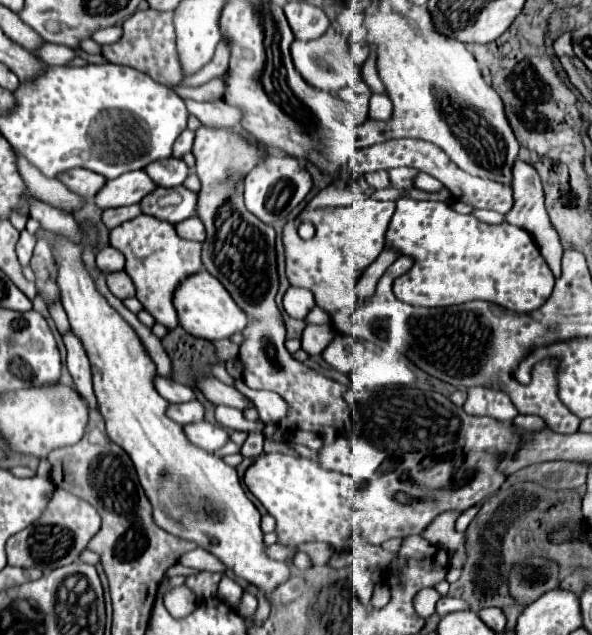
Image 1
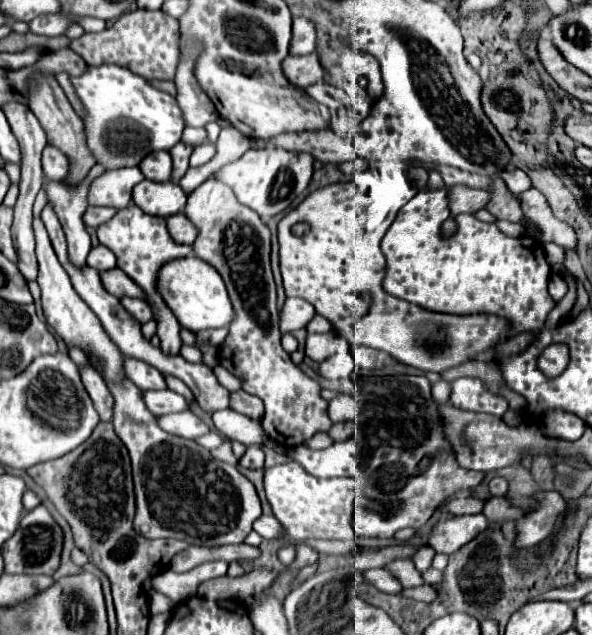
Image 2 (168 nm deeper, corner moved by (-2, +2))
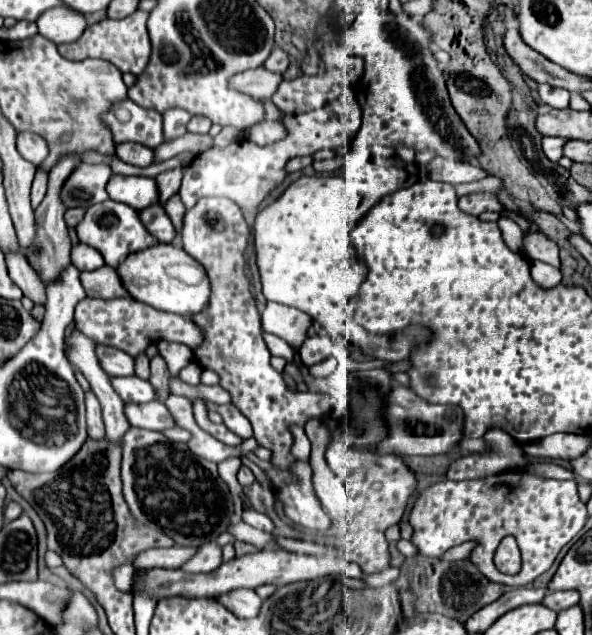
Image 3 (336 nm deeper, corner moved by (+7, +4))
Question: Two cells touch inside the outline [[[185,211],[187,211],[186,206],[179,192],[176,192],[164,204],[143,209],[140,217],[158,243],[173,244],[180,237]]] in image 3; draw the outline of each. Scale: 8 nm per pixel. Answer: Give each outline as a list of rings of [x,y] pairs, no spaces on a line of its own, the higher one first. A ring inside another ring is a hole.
[[[179,192],[172,194],[172,197],[169,197],[168,201],[163,204],[163,207],[166,213],[168,213],[170,220],[172,220],[173,225],[175,225],[176,232],[180,233],[187,209],[184,206],[184,202],[182,202]]]
[[[163,204],[143,209],[140,217],[144,226],[147,226],[149,233],[158,240],[158,243],[173,244],[178,241],[180,233],[176,232],[175,225],[170,220]]]

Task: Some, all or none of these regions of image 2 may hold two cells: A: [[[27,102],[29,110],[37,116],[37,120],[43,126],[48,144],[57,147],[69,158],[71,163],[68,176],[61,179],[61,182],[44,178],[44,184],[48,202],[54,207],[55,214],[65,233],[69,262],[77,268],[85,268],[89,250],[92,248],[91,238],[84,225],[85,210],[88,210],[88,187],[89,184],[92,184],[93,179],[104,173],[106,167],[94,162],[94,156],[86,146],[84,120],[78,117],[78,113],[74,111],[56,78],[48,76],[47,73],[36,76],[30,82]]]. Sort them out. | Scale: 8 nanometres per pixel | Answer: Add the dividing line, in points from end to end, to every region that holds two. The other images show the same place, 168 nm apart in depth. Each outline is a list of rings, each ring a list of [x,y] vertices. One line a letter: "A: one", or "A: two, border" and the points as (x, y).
A: two, border (96, 164), (76, 187), (69, 187), (65, 183), (59, 182)

